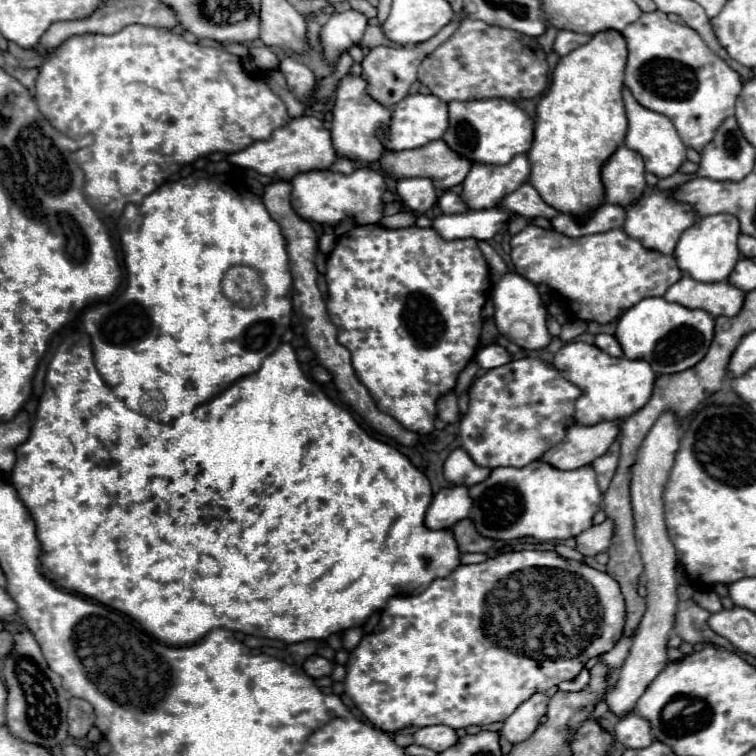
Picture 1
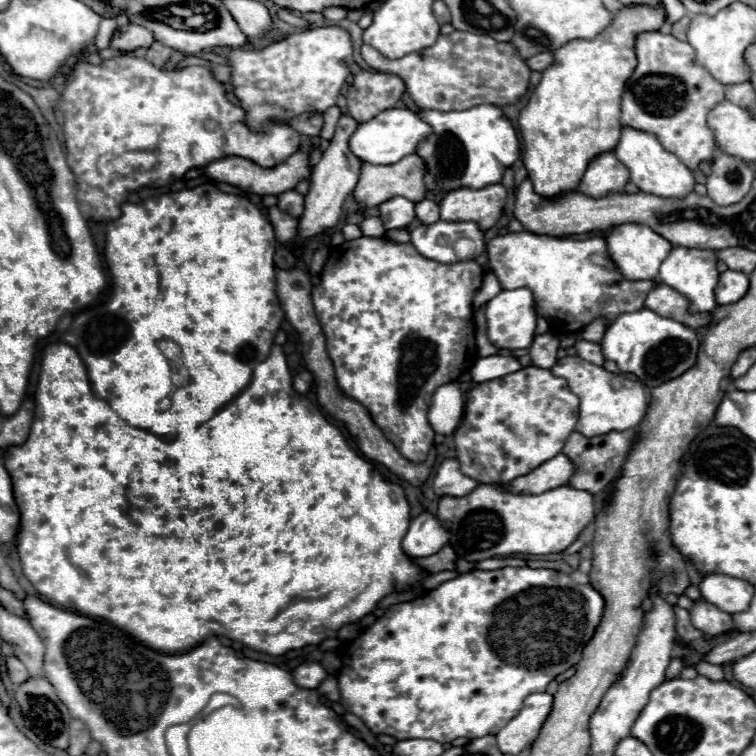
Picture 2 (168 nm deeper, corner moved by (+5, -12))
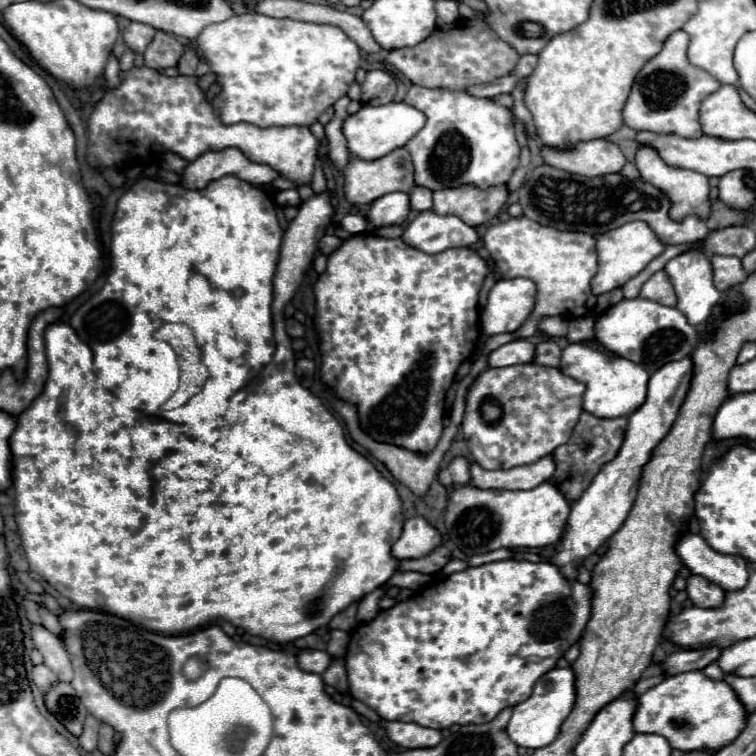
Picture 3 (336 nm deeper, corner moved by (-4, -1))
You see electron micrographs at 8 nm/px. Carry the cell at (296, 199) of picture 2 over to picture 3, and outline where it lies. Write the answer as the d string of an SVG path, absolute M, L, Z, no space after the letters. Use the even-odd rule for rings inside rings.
M289 189L289 191L279 191L279 193L275 193L275 203L281 205L281 207L287 207L287 205L297 207L297 205L301 203L301 199L299 199L297 189Z

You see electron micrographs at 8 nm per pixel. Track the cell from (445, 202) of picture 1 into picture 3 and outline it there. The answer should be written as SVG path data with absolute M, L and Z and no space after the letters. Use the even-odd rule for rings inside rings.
M413 187L409 193L409 207L415 211L427 211L433 205L431 197L433 197L433 191L423 187Z

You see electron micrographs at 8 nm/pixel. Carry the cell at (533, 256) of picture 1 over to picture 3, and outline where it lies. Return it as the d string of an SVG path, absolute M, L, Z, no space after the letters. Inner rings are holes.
M511 217L505 223L491 225L483 235L483 243L495 261L501 279L527 277L537 285L535 309L529 319L515 331L505 335L493 335L487 339L483 353L495 351L497 347L517 339L531 337L537 333L537 323L543 317L561 315L565 319L589 315L589 309L595 307L595 297L591 295L591 277L595 277L597 269L597 253L595 253L595 237L587 233L567 233L551 227L543 227L537 221L527 217Z

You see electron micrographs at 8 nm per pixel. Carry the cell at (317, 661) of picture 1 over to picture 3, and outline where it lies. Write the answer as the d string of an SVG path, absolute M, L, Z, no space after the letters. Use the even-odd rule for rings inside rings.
M305 649L305 651L301 651L301 653L299 653L297 663L299 663L299 667L301 667L303 671L309 671L309 673L319 673L319 675L321 675L321 673L329 667L331 657L329 657L329 653L325 653L325 651Z

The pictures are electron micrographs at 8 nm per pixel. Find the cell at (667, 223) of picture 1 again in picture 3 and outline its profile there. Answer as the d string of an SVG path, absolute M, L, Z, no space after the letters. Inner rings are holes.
M631 221L619 229L611 229L611 233L603 233L597 237L597 275L591 279L591 293L601 295L615 287L625 285L625 281L633 279L639 271L647 267L651 259L661 255L665 245L655 241L655 233L643 225L643 221Z

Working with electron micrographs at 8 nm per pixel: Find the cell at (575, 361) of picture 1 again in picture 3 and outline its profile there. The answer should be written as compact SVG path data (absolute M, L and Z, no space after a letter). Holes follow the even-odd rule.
M569 343L563 349L561 371L585 383L587 389L583 393L583 409L593 413L595 417L629 417L635 409L639 409L639 405L643 405L647 397L649 373L641 365L635 365L633 361L627 361L623 357L607 357L605 353L583 343Z

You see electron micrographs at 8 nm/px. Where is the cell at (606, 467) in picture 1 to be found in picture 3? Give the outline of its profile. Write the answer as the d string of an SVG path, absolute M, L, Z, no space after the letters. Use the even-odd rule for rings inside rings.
M583 411L577 427L573 429L573 437L569 439L569 443L561 445L553 453L555 473L551 475L549 483L553 483L567 501L577 501L583 495L583 491L589 487L595 473L601 469L601 465L611 461L617 455L617 451L623 443L623 433L625 433L623 427L627 427L627 417L599 419L599 417Z

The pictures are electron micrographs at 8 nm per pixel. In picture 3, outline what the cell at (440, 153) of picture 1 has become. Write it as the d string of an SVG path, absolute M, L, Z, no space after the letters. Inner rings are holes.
M395 149L395 151L391 151L385 157L379 157L375 161L363 161L363 159L351 157L347 167L343 169L343 179L345 179L345 185L343 185L345 199L353 205L373 203L375 199L379 199L387 193L395 193L395 191L405 191L407 193L415 187L411 157L405 149Z

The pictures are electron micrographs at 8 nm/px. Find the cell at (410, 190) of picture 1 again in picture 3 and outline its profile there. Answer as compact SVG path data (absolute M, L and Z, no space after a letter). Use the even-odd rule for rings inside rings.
M389 193L371 203L365 219L373 227L383 227L383 225L403 225L407 215L409 215L409 195Z

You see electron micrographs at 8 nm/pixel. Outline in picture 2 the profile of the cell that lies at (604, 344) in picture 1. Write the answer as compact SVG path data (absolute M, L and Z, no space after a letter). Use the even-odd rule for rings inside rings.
M578 340L576 342L576 350L578 350L578 356L584 358L586 362L592 362L596 366L604 366L604 356L602 356L600 344L586 342L586 340Z

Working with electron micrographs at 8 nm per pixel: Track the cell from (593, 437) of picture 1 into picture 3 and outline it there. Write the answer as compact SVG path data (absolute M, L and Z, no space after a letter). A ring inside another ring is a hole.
M551 455L531 463L531 465L519 465L511 469L501 471L487 471L475 461L469 465L469 485L477 489L533 489L547 481L551 473L555 471L555 463L551 461Z

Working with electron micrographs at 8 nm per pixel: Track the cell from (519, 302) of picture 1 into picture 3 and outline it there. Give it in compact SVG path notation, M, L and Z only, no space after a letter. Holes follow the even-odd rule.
M499 279L489 291L487 305L481 313L485 335L513 333L531 315L535 305L535 283L531 279Z

